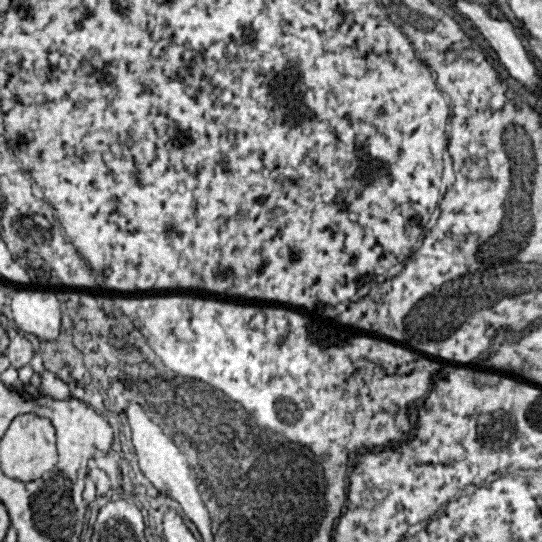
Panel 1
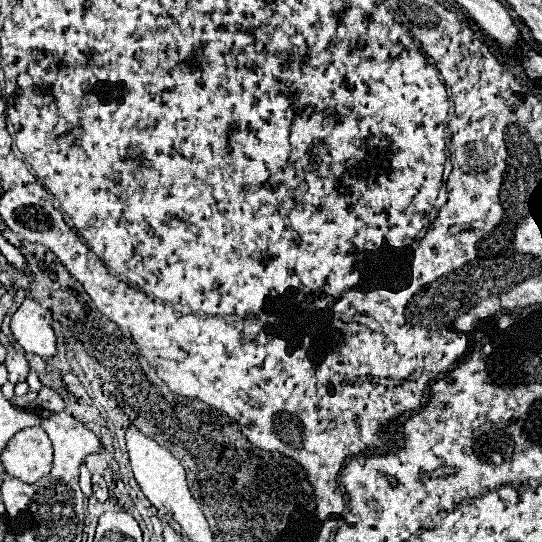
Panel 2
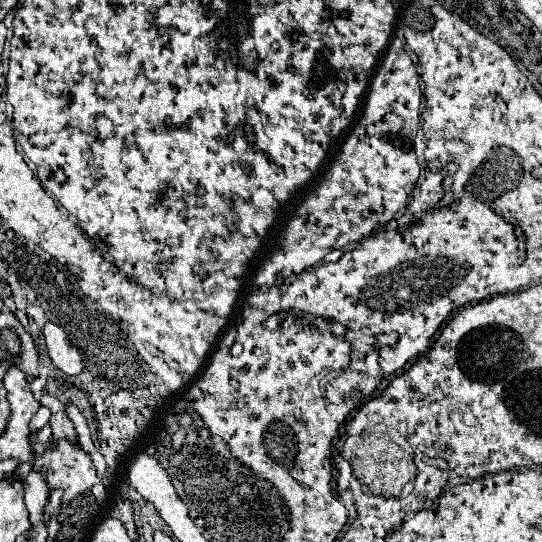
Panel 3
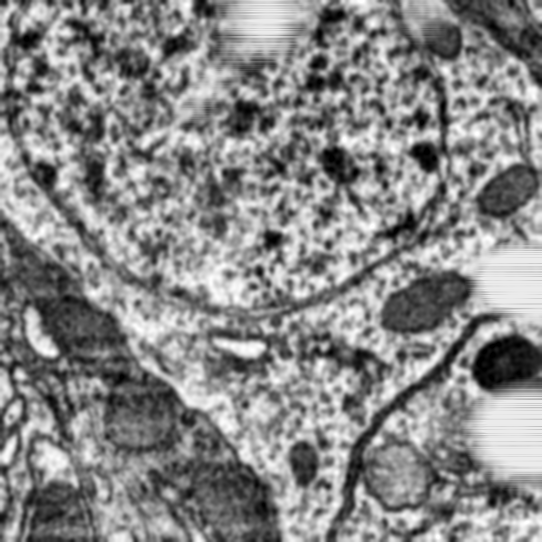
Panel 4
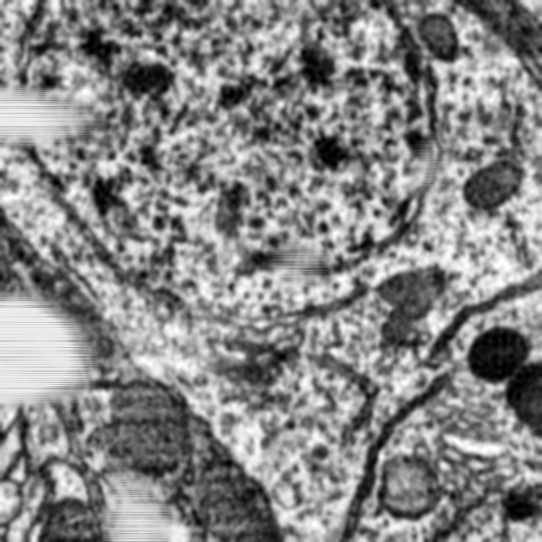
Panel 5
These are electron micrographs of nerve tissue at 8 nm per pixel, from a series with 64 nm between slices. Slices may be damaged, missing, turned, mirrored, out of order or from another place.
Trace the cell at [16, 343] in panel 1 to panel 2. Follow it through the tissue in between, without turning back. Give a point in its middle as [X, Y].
[18, 369]

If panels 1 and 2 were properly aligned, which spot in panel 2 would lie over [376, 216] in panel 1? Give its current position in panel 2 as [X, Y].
[378, 207]

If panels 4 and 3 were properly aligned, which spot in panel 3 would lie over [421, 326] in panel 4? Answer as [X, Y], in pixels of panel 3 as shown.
[396, 309]

